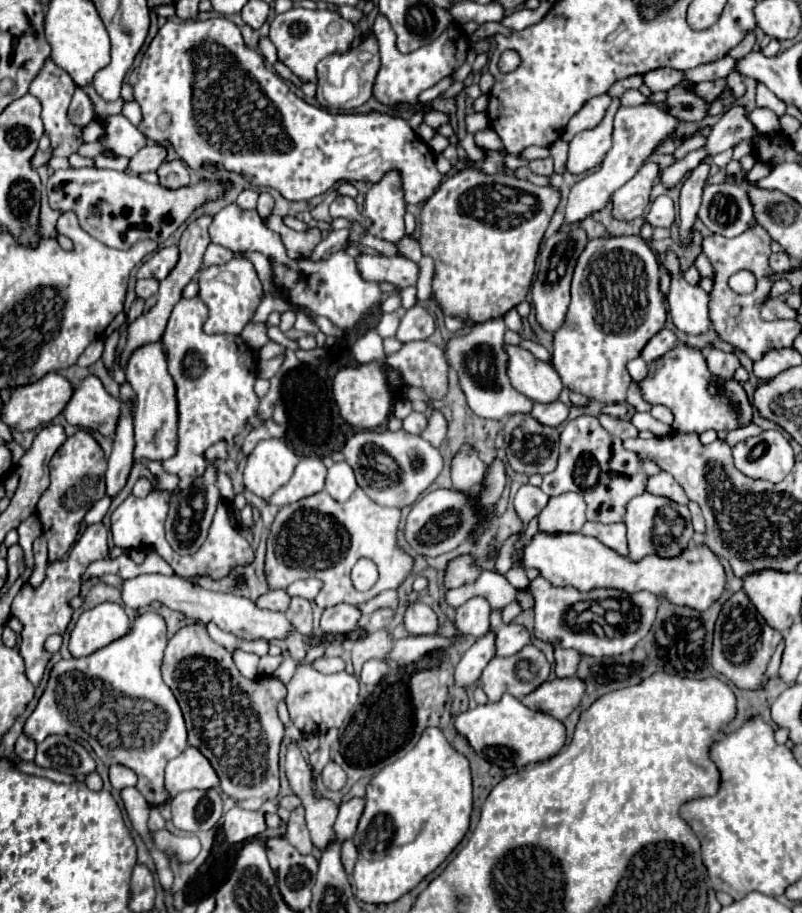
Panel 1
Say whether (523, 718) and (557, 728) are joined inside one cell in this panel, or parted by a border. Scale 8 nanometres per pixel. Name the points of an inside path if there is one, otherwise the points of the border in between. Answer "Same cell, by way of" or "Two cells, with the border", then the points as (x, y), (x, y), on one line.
Same cell, by way of (540, 731)

